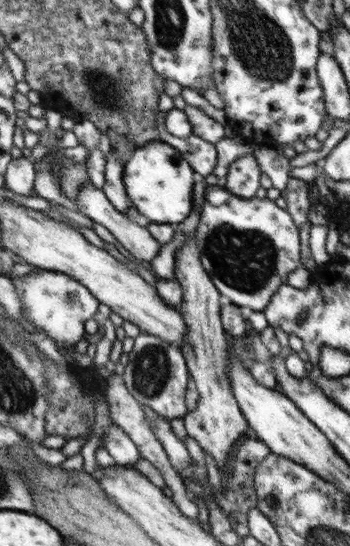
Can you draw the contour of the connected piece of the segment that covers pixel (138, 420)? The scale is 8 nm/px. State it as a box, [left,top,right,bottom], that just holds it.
[106,373,202,520]

